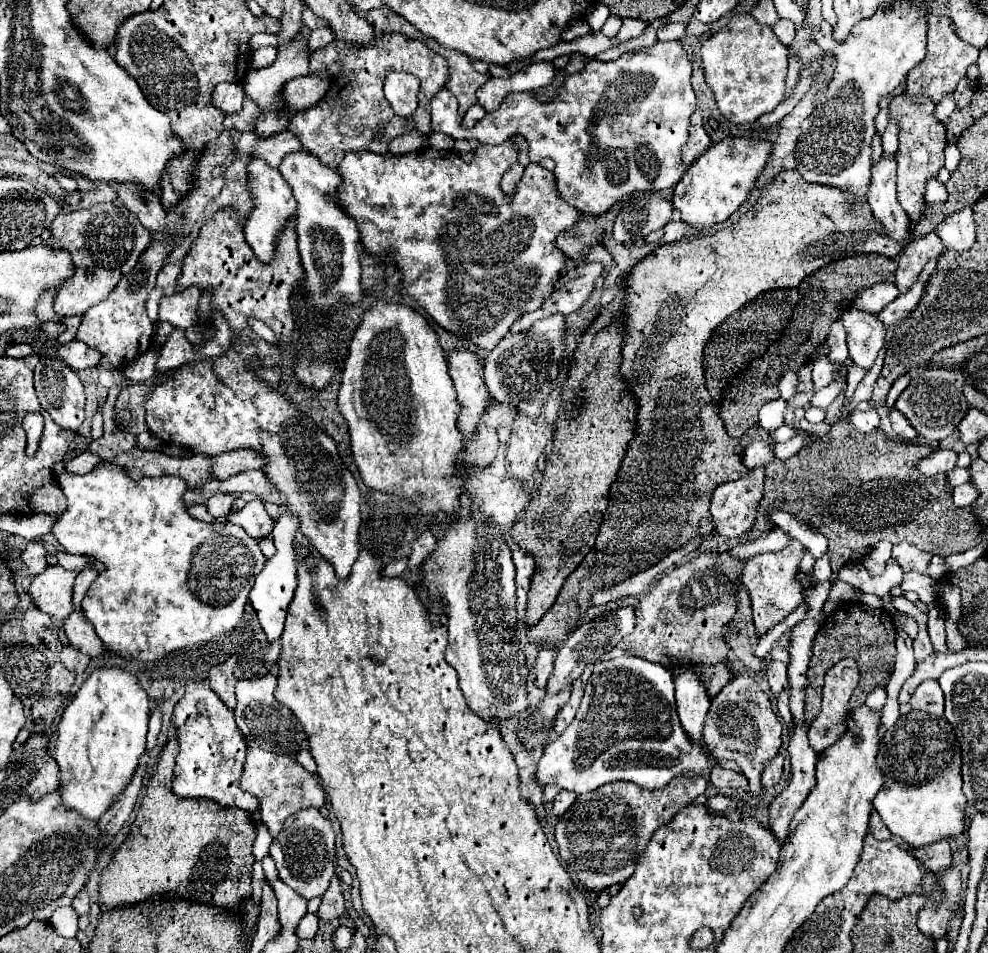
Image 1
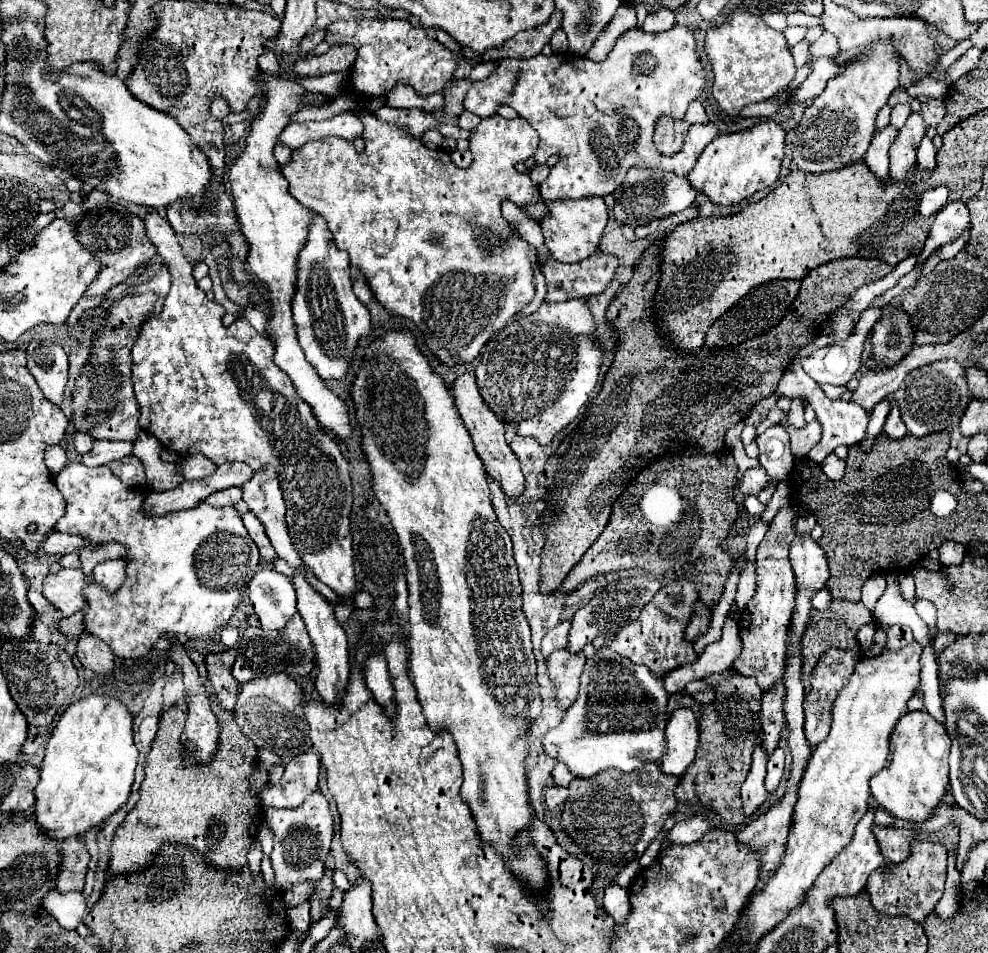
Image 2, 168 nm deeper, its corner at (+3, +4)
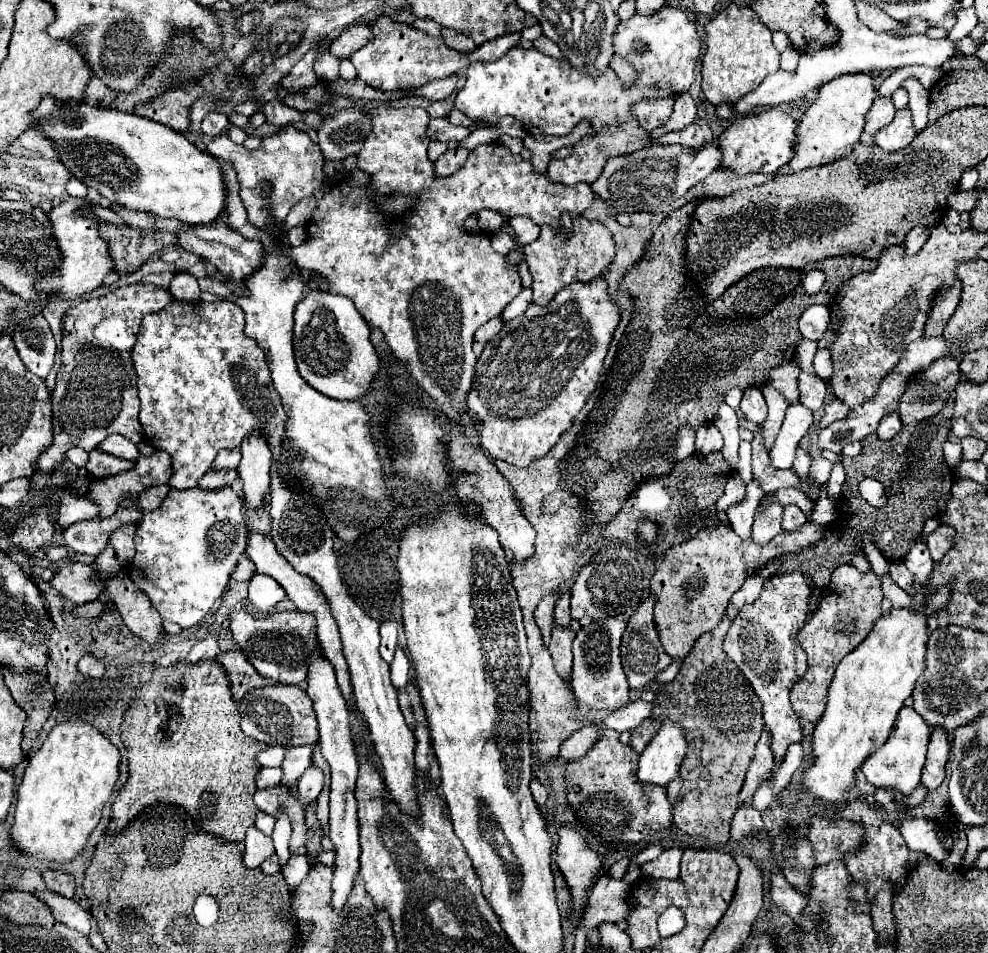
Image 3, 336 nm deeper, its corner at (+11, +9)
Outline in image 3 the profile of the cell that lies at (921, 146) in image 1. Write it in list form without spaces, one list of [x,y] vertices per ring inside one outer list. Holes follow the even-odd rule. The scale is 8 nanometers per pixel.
[[[902,109],[896,113],[890,125],[886,125],[884,129],[880,129],[880,133],[876,133],[874,143],[884,151],[898,151],[898,149],[908,147],[914,135],[916,131],[912,125],[912,113],[910,109]]]

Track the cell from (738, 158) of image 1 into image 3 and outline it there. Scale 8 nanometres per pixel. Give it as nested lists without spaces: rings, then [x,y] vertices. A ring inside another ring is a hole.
[[[768,109],[734,121],[718,139],[718,147],[722,151],[720,167],[736,175],[748,175],[748,173],[776,175],[776,171],[792,159],[794,129],[796,121],[780,109]]]

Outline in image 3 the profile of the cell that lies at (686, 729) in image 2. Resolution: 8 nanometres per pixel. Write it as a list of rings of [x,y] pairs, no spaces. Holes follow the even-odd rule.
[[[678,723],[664,725],[642,751],[638,761],[638,779],[666,787],[678,773],[686,755],[684,729]]]

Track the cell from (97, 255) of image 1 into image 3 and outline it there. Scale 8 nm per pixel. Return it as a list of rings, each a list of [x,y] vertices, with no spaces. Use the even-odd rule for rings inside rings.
[[[108,221],[98,223],[100,237],[108,241],[108,251],[114,261],[114,273],[130,275],[138,271],[152,253],[160,251],[166,245],[176,245],[174,233],[164,231],[146,231],[132,225],[114,225]]]

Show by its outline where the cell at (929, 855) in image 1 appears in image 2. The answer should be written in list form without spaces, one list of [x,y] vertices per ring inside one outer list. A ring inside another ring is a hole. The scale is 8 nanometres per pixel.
[[[872,824],[872,832],[876,836],[876,842],[880,846],[880,852],[890,862],[904,862],[910,854],[910,842],[914,840],[912,830],[894,828],[894,826],[876,826]]]

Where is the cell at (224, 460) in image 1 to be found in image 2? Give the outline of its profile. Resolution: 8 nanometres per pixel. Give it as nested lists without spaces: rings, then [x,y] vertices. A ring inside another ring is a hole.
[[[192,454],[186,456],[180,466],[178,466],[178,474],[184,480],[198,480],[198,478],[206,478],[216,470],[216,464],[212,464],[206,456],[202,454]]]

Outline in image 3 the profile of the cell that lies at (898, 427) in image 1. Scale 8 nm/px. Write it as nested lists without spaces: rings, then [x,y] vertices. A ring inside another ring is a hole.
[[[890,413],[890,415],[882,417],[876,433],[880,439],[892,439],[900,431],[900,427],[902,427],[902,421],[900,421],[898,413]]]

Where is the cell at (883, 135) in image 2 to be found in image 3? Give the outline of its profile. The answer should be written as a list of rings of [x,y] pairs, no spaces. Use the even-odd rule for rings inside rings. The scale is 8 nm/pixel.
[[[876,97],[872,109],[870,109],[868,115],[866,115],[864,139],[870,139],[870,141],[872,141],[874,135],[894,119],[894,113],[896,113],[896,109],[894,109],[890,97],[888,97],[888,99],[880,99],[880,97]]]

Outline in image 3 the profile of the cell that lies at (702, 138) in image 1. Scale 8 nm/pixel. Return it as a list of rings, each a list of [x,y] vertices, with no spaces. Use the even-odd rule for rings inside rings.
[[[668,97],[666,99],[644,99],[632,109],[632,113],[636,113],[636,119],[646,131],[652,131],[670,119],[672,107],[674,107],[674,99],[668,99]]]

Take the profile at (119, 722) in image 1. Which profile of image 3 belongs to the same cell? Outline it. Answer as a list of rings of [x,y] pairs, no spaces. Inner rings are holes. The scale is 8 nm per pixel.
[[[78,719],[54,725],[42,747],[28,761],[18,787],[12,825],[14,845],[38,859],[70,861],[82,851],[98,825],[102,809],[114,793],[118,775],[120,751],[92,723]]]

